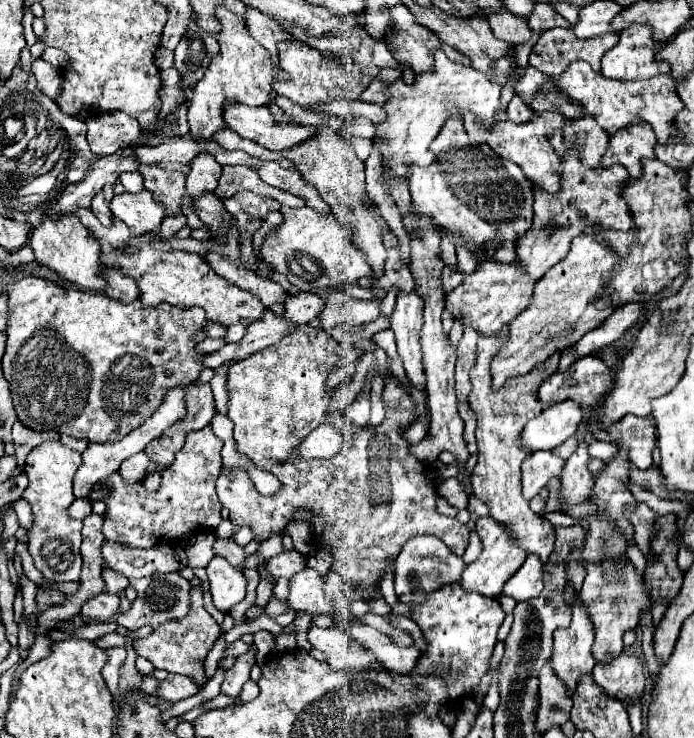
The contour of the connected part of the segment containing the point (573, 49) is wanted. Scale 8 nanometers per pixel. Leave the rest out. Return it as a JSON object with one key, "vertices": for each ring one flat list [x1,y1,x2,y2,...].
{"vertices":[[553,27,553,29,547,29,541,39,535,43,531,55,529,55,529,65,539,69,541,73,549,75,549,77,557,77,559,73,563,73,567,69,567,65,571,61,577,61,577,59,583,59,587,61,593,71,599,71,599,65,601,65,601,57,613,47,617,45,617,35,603,35,603,37,591,37,591,39,577,39,575,33,573,33,573,27]]}

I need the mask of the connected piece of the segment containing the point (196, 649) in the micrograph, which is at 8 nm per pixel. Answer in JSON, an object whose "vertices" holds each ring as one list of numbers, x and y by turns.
{"vertices":[[193,587,193,591,191,591,191,611,189,611,187,617,183,617,181,621,169,621,169,623,157,627,149,637,134,641,133,646,137,655,149,659,157,669,165,669,169,673,189,675,199,685,203,685,207,681,207,677,203,673,203,659,211,651,219,633,221,633,221,629,219,629,217,621,203,607,203,589]]}

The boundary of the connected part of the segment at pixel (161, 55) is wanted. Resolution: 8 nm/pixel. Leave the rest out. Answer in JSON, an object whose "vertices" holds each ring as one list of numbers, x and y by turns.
{"vertices":[[159,47,157,51,155,51,155,65,159,67,159,69,169,69,169,67,173,67,173,51,169,51,169,49,165,49,165,47]]}

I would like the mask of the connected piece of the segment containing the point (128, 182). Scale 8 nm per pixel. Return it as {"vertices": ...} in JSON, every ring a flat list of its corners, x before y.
{"vertices":[[133,171,133,173,121,173,119,181,125,185,125,191,131,191,131,193,137,193,143,189,143,177]]}

